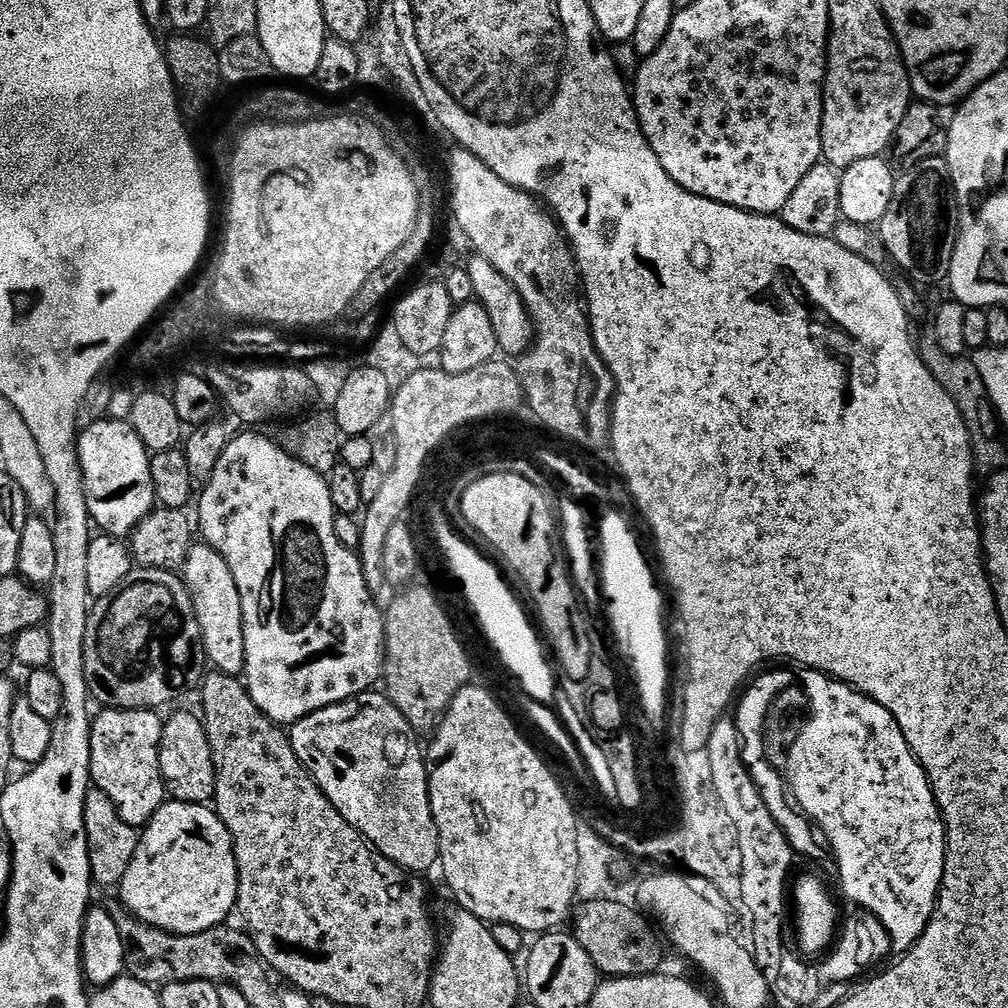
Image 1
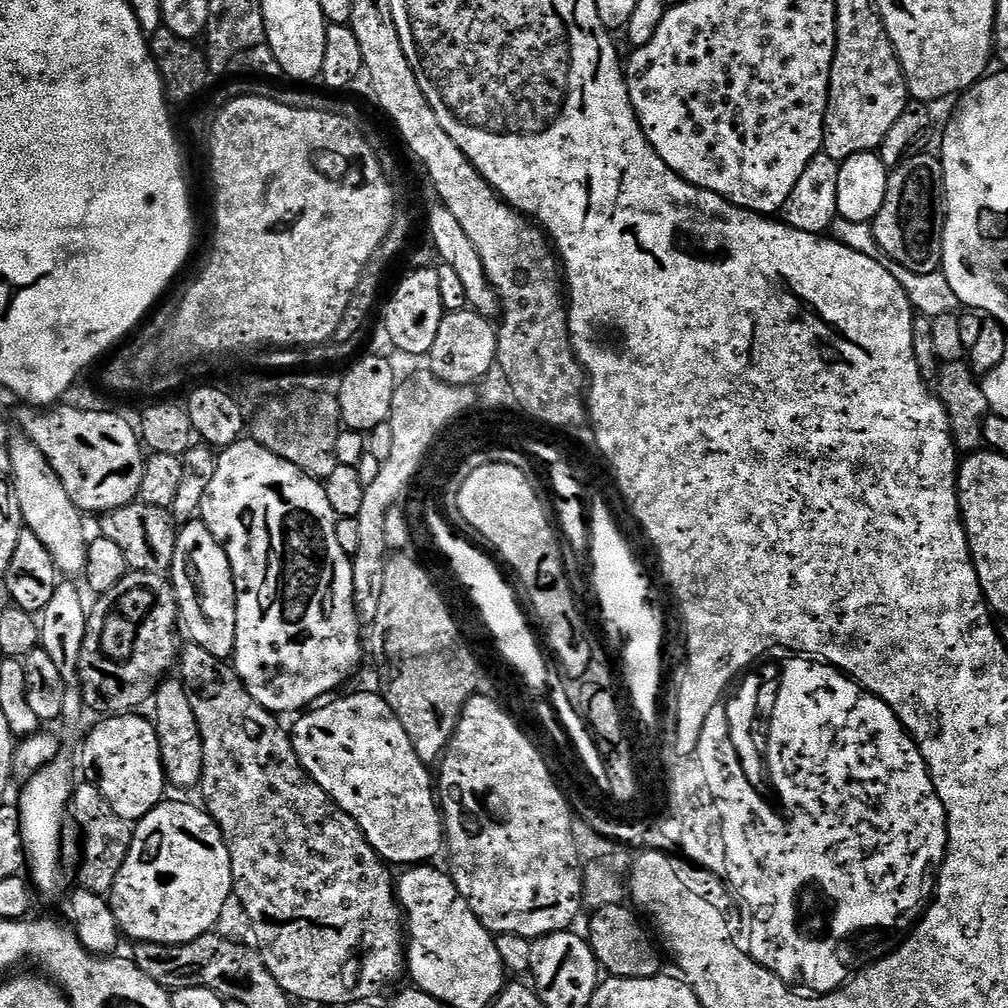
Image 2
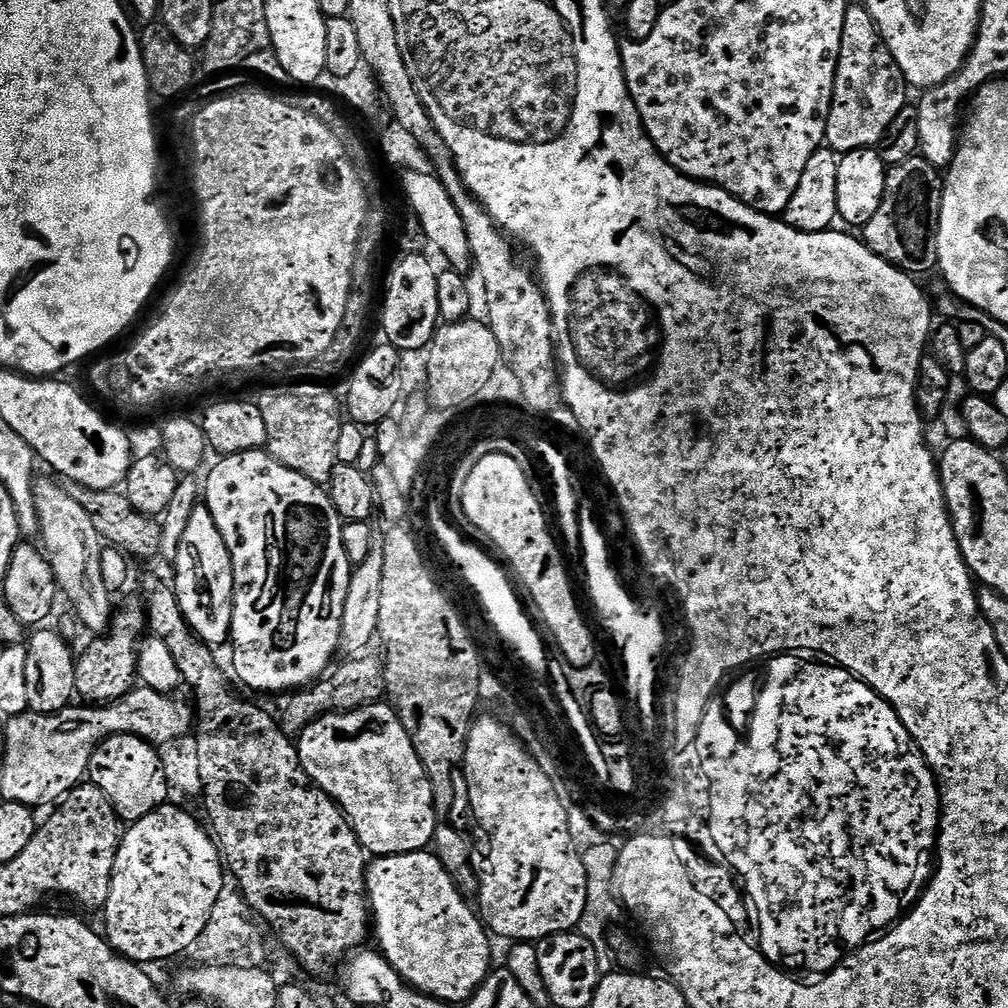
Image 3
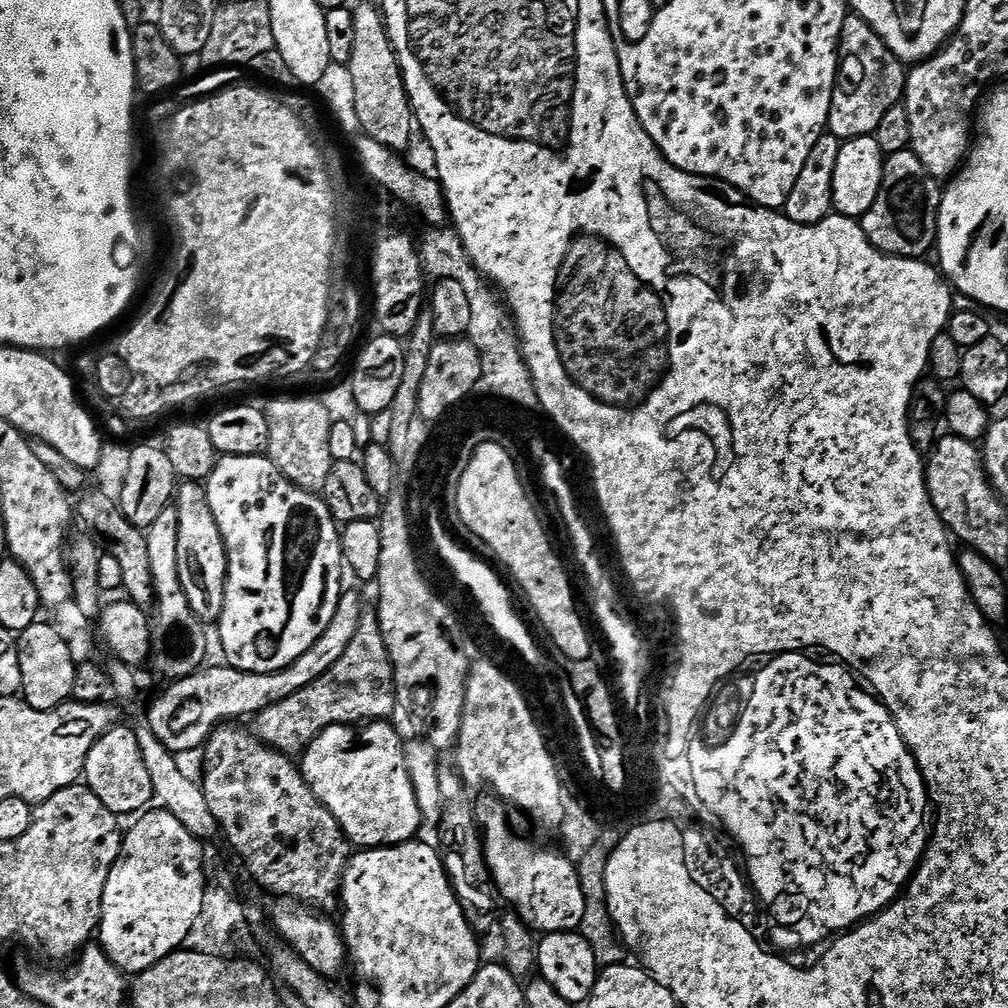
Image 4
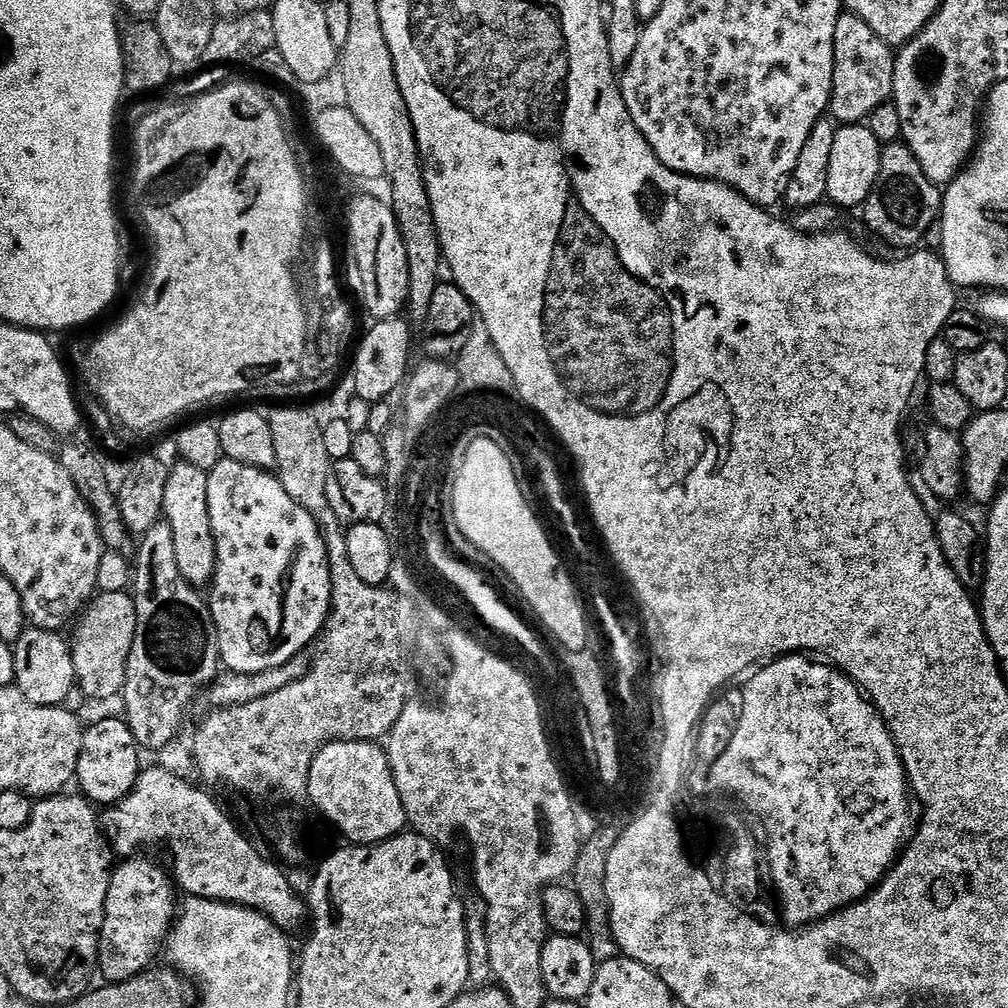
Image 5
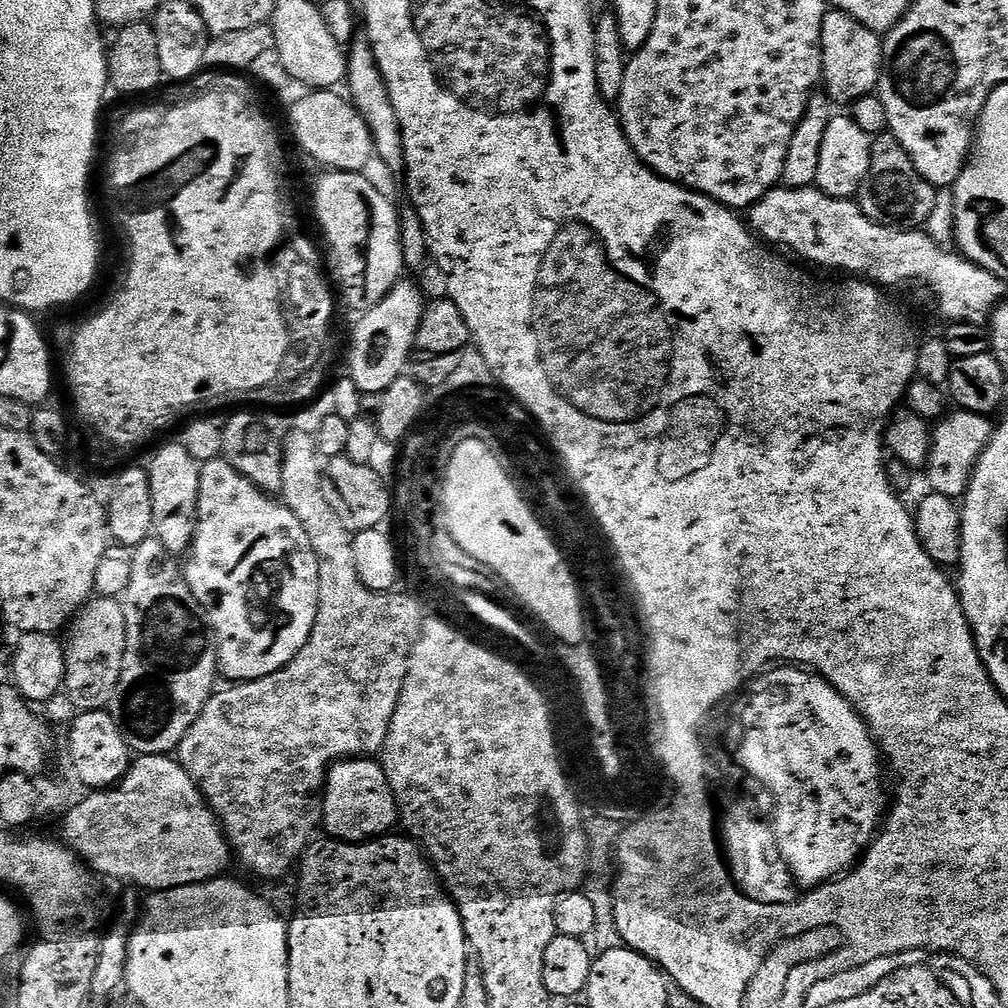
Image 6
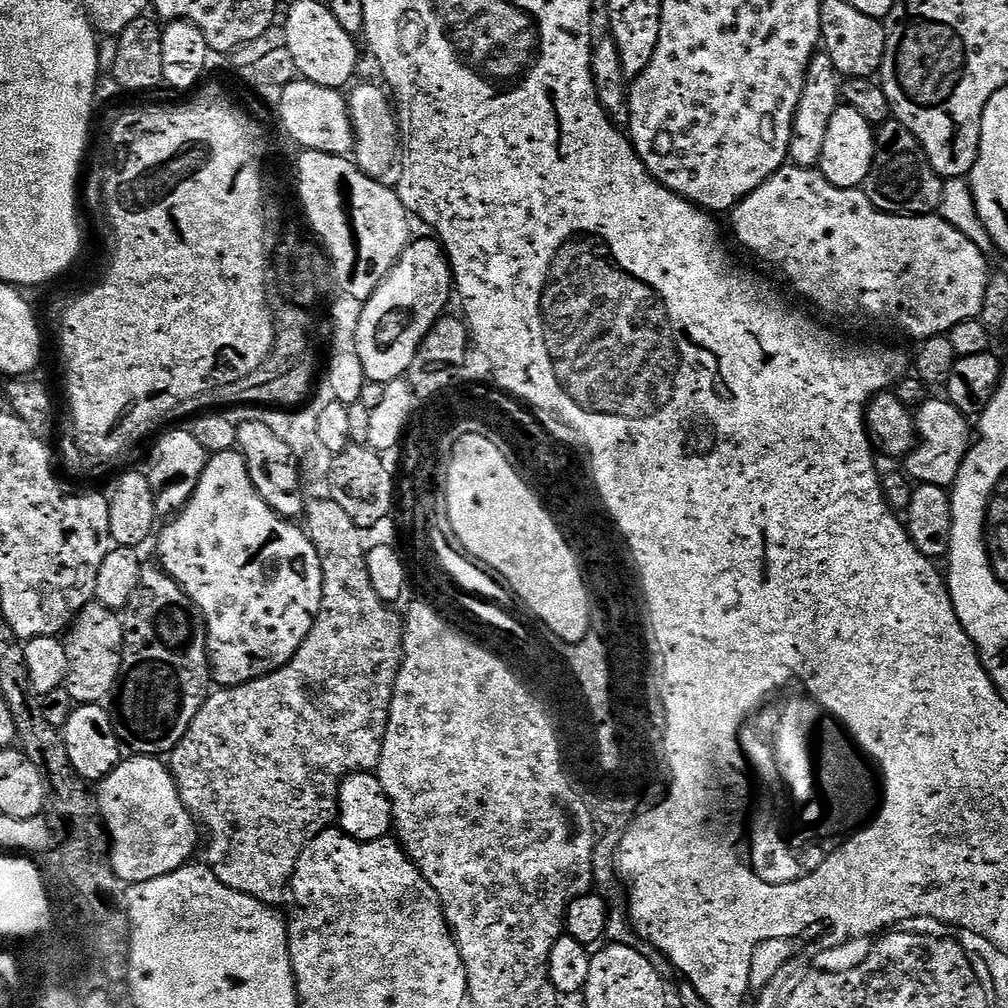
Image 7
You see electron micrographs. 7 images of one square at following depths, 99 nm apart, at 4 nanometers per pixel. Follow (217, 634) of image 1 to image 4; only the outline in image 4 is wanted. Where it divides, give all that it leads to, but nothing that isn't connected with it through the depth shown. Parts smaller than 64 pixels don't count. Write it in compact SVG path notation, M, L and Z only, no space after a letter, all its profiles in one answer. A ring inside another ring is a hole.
M200 482L181 483L176 490L174 506L178 510L178 578L182 582L182 590L186 590L190 610L198 614L203 624L212 626L219 621L222 614L228 581L228 555L224 549L224 539L218 530L218 522L214 522L214 510L210 510L207 487Z

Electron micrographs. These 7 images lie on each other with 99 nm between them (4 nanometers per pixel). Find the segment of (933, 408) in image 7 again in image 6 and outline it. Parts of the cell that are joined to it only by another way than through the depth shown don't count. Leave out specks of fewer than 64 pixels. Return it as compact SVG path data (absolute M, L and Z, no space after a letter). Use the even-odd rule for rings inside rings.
M952 410L935 425L934 437L931 439L930 465L926 470L927 487L931 491L953 498L963 497L976 474L980 457L993 441L994 424L988 420L991 419L984 414Z

